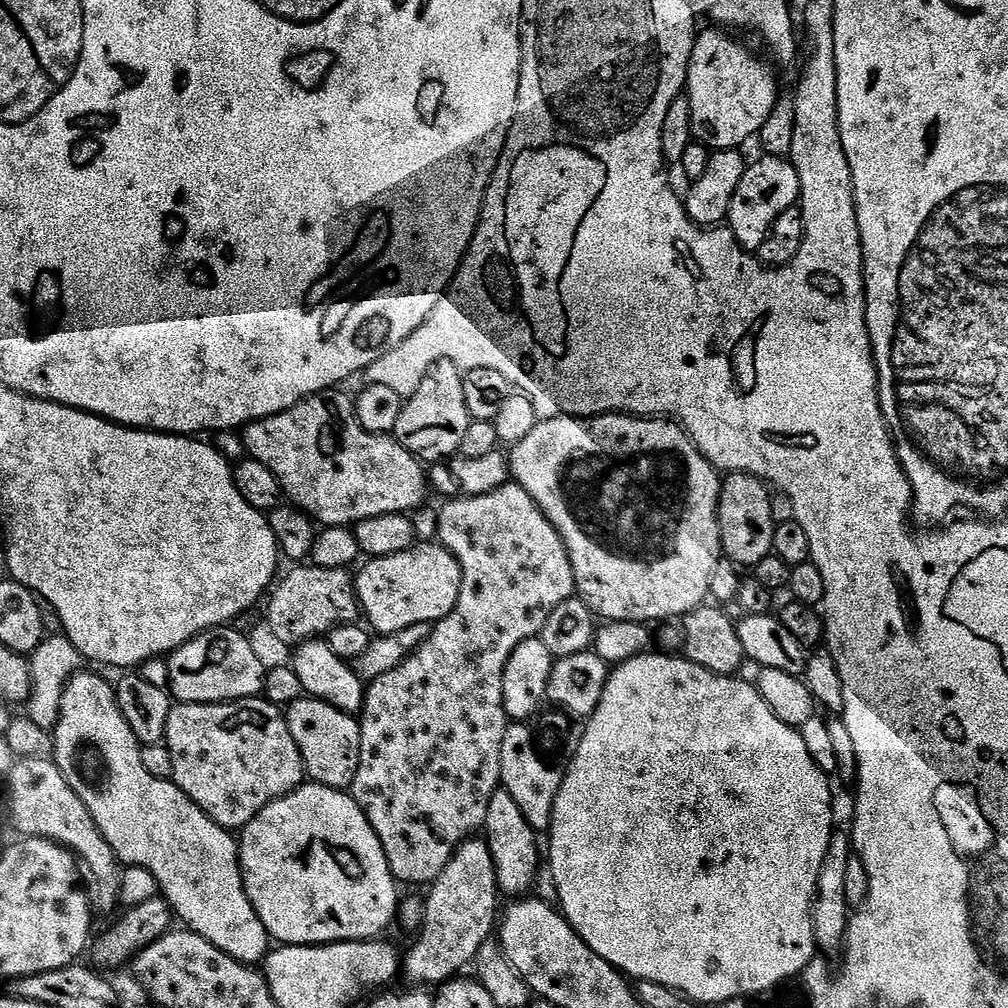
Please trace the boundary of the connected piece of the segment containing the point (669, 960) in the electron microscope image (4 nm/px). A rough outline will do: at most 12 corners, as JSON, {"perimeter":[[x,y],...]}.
{"perimeter":[[609,671],[559,911],[697,1005],[817,959],[832,784],[755,683]]}

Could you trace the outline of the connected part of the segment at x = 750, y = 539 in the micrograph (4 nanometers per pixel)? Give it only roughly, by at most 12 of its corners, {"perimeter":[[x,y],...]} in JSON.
{"perimeter":[[729,475],[720,547],[738,566],[773,555],[769,485]]}

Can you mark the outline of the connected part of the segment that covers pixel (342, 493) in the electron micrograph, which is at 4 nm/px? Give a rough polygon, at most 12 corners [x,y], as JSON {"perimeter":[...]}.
{"perimeter":[[312,396],[247,425],[245,453],[320,526],[412,514],[425,465]]}

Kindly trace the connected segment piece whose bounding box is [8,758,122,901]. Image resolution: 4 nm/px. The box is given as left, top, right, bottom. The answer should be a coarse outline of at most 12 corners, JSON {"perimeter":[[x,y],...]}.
{"perimeter":[[51,759],[8,776],[12,824],[92,871],[104,900],[122,865]]}

